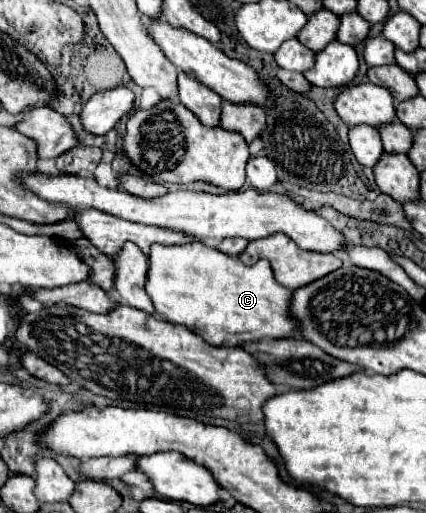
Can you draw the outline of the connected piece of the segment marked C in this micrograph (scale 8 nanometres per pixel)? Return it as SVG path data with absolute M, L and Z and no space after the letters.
M202 241L186 245L154 245L146 279L156 313L170 323L196 331L210 345L240 347L258 339L298 335L298 323L290 319L290 289L276 283L266 259L248 267Z

